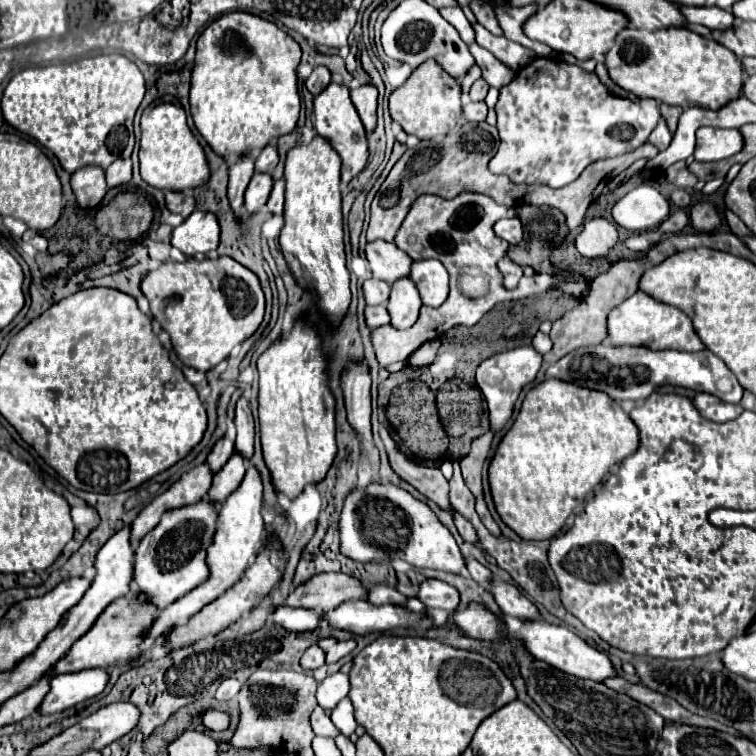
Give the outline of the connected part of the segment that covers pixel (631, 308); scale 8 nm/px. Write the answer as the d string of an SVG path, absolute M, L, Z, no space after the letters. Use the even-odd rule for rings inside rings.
M637 292L631 298L627 298L623 304L619 304L617 308L613 308L613 312L609 312L609 342L615 346L647 346L653 350L683 350L683 352L699 352L705 348L705 344L699 340L697 332L693 330L693 322L691 318L665 302L655 300L653 296L649 296L647 292Z

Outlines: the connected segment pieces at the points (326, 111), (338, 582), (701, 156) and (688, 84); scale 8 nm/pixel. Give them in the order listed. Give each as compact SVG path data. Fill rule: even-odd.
M331 82L317 98L315 98L315 130L319 136L325 136L331 140L333 148L343 160L341 166L341 182L349 184L369 162L369 144L367 144L367 134L365 128L357 116L357 110L349 98L349 90L341 84Z
M341 572L317 574L309 582L297 586L287 604L295 608L309 608L317 612L329 612L329 608L337 608L345 600L365 600L367 588L355 576L347 576Z
M699 128L693 156L699 162L715 162L737 154L741 148L743 148L743 140L739 130Z
M625 28L605 54L605 66L611 80L639 98L653 98L673 106L701 106L717 110L739 98L743 84L743 66L715 40L703 38L687 28L637 30Z

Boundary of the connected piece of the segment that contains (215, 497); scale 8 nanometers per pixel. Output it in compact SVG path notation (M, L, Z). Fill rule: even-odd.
M233 452L233 456L227 460L227 464L215 474L213 478L213 488L209 490L207 498L213 500L215 504L221 504L243 480L247 470L247 462L239 452Z

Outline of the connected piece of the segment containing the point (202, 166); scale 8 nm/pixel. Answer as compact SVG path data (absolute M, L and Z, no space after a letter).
M163 102L155 108L147 106L141 116L141 148L139 148L141 178L159 190L197 188L209 180L209 164L201 144L187 126L185 110L179 104Z

